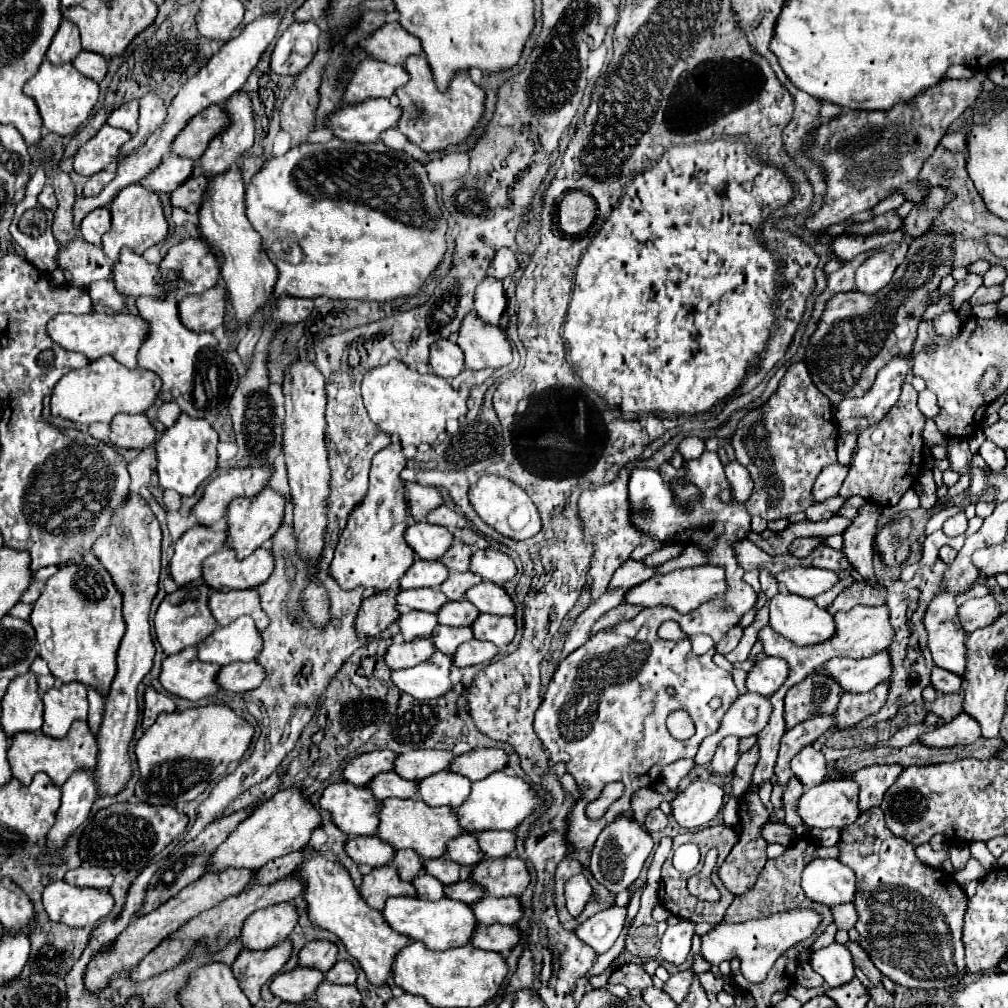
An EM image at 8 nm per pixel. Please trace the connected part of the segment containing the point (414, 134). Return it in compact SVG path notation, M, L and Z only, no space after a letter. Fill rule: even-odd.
M423 54L407 58L405 68L411 74L411 82L407 82L407 86L401 86L399 92L395 92L395 96L399 98L399 106L403 106L399 130L413 144L421 146L427 152L441 152L449 146L463 144L485 114L485 92L471 82L469 74L459 74L459 78L451 82L451 90L447 90L447 94L439 92Z

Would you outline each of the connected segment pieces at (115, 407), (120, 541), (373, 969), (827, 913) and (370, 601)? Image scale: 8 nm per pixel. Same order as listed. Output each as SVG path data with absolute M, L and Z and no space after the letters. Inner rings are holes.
M103 356L89 362L85 368L71 370L65 374L55 390L51 400L51 414L73 420L79 426L89 426L93 422L109 424L115 414L143 414L147 412L161 390L159 376L143 368L127 368L117 362L113 356Z
M131 492L127 502L117 510L107 534L99 538L93 546L93 554L103 564L103 568L111 574L117 590L123 598L123 620L127 624L125 636L121 640L117 652L117 674L111 684L111 692L105 698L103 722L97 732L99 742L99 762L95 770L95 784L99 796L115 796L119 794L127 782L131 780L131 758L129 744L133 740L133 732L139 718L139 702L137 702L137 686L149 674L155 646L149 630L149 608L157 594L159 582L159 560L161 560L161 528L159 522L127 522L127 520L157 520L147 502Z
M309 848L303 850L309 858L307 862L303 862L297 874L301 874L305 882L305 900L309 904L311 922L315 922L315 926L319 928L333 932L345 944L347 952L359 962L359 966L367 974L367 980L373 986L387 984L393 972L395 956L409 944L409 938L387 926L383 914L367 906L367 902L359 896L359 890L351 882L345 868L319 856L319 852L313 852Z
M799 838L799 840L795 840L793 846L787 846L785 854L781 854L779 858L769 860L765 864L763 872L757 878L757 884L749 892L745 892L741 896L735 896L732 904L727 909L724 921L737 924L747 922L751 918L765 918L767 914L789 910L789 908L795 908L795 906L811 906L813 910L819 910L819 914L823 914L823 922L819 924L817 936L823 934L825 928L833 922L833 912L831 912L829 906L811 902L805 896L803 888L801 888L801 872L815 858L839 858L839 846L821 846L821 844L815 844L811 838Z
M399 586L397 588L389 588L385 592L377 592L369 598L363 600L363 606L359 610L359 618L355 628L359 632L363 632L365 636L373 638L379 632L383 632L389 624L397 622L399 618L399 610L397 610L397 594L399 594Z

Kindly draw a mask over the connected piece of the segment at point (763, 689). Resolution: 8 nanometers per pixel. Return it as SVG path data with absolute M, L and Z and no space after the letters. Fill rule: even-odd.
M767 656L755 662L751 672L747 674L747 690L761 696L771 696L781 688L787 676L789 676L789 664L783 658Z

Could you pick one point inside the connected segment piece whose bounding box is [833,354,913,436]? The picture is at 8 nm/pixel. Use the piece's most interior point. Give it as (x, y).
(857, 415)

